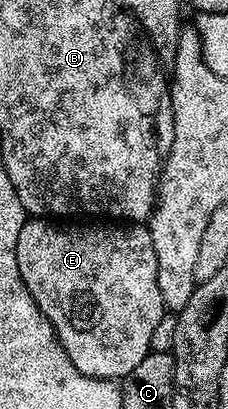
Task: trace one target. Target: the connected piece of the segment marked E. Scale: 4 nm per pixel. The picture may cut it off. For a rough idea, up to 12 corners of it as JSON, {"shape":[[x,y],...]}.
{"shape":[[26,218],[19,273],[71,365],[120,381],[167,315],[145,225]]}

